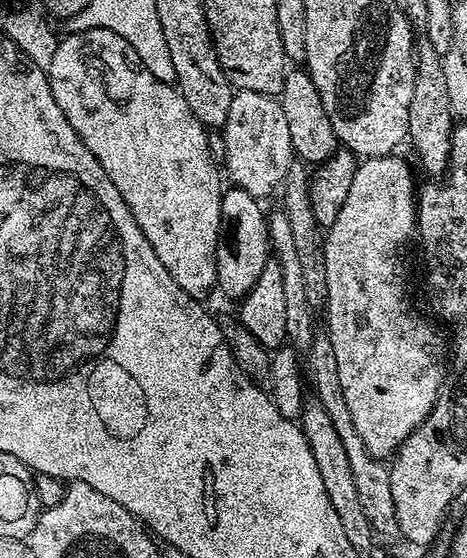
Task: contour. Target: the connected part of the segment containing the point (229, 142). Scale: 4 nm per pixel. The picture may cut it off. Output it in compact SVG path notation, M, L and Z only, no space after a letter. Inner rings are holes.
M236 91L232 96L232 100L230 101L230 111L223 125L222 134L224 134L224 163L222 159L222 167L226 172L226 175L226 170L228 170L228 175L230 178L232 178L232 180L230 180L231 186L240 187L246 193L250 193L252 196L254 196L255 199L261 201L267 200L267 195L270 194L275 187L277 190L277 188L283 184L285 177L288 175L290 165L294 161L294 156L292 154L292 142L290 141L290 128L286 126L286 116L282 114L279 98L270 95L263 95L262 93L254 93L253 91Z

